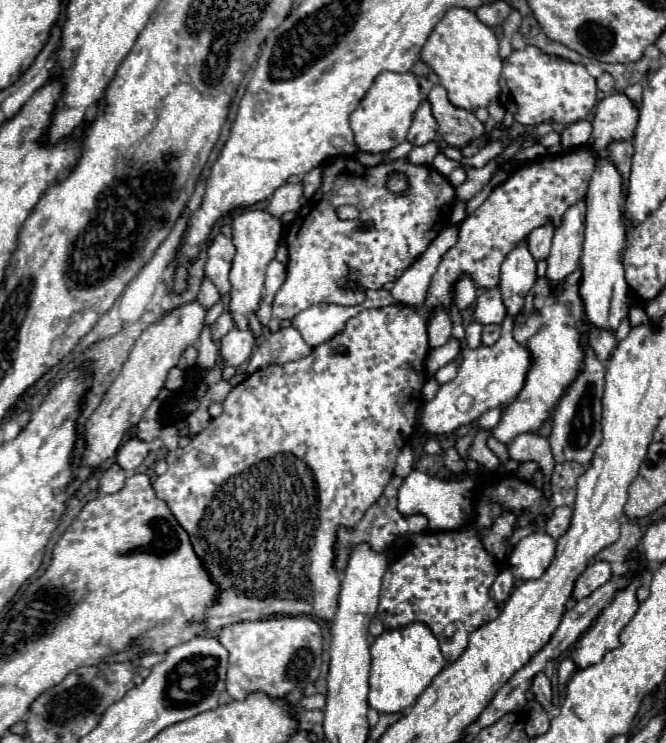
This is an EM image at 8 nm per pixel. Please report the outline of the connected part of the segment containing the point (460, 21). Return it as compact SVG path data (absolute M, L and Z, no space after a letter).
M451 8L429 34L421 50L421 60L433 68L441 86L445 86L449 100L459 108L475 110L499 98L499 76L503 66L499 42L493 30L483 24L473 10Z

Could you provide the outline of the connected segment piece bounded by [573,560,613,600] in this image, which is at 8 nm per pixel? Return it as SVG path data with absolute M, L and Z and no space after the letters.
M599 560L595 564L591 564L575 582L575 588L573 588L573 598L581 600L585 596L589 596L593 590L597 590L599 586L603 586L605 582L609 582L611 578L611 564L605 562L605 560Z

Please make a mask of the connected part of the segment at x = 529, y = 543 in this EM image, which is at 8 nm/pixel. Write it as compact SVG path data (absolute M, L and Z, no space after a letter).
M537 530L515 544L507 562L511 574L517 580L535 580L543 576L553 556L555 556L555 540L545 530Z

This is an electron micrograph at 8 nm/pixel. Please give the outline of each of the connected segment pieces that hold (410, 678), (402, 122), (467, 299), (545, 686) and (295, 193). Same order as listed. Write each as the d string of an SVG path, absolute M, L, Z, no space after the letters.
M411 622L401 630L385 630L371 644L371 676L369 676L369 706L377 712L405 712L415 704L419 694L443 670L439 642L423 622Z
M381 72L357 106L357 110L351 114L351 128L355 132L357 148L363 152L387 152L401 144L411 126L411 116L421 100L421 86L413 72Z
M461 278L455 286L455 306L459 308L459 312L469 308L475 298L477 298L477 290L475 290L473 282L469 278Z
M543 672L533 678L533 692L535 692L535 700L545 710L551 710L551 682Z
M283 184L281 188L275 190L275 194L269 198L267 210L275 218L281 218L285 212L297 212L305 204L303 196L303 186L299 184Z

